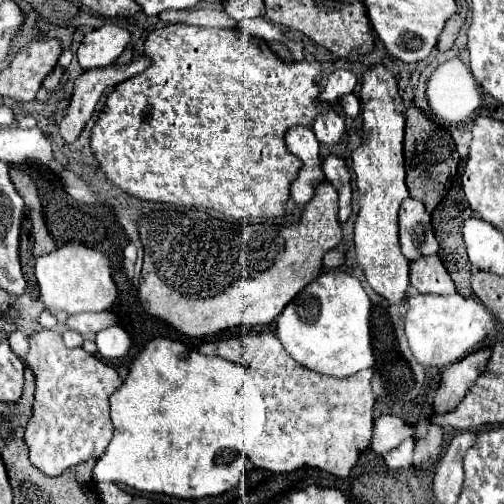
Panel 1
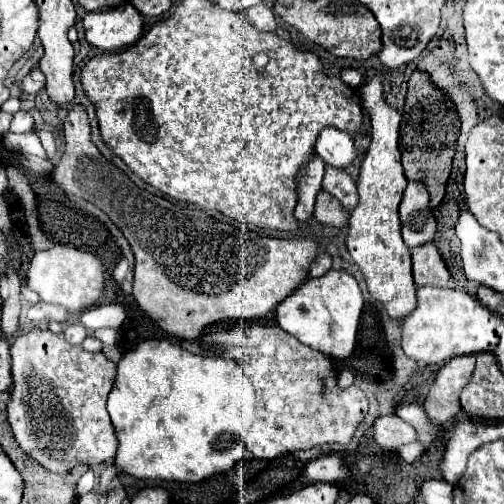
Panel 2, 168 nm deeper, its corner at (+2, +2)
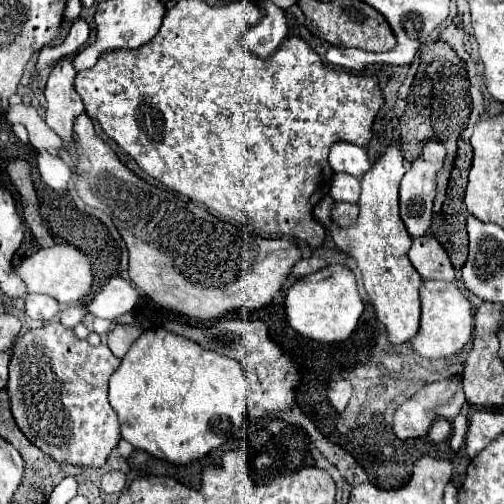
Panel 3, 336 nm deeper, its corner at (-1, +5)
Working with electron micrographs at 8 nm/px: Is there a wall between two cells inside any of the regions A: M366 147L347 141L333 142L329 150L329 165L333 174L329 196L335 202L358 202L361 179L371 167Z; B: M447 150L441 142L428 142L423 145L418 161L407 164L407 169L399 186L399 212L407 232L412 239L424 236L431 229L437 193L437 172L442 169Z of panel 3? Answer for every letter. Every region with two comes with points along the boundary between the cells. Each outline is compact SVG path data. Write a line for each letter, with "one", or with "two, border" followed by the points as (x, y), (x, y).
A: two, border (335, 173), (350, 173), (360, 179)
B: one

